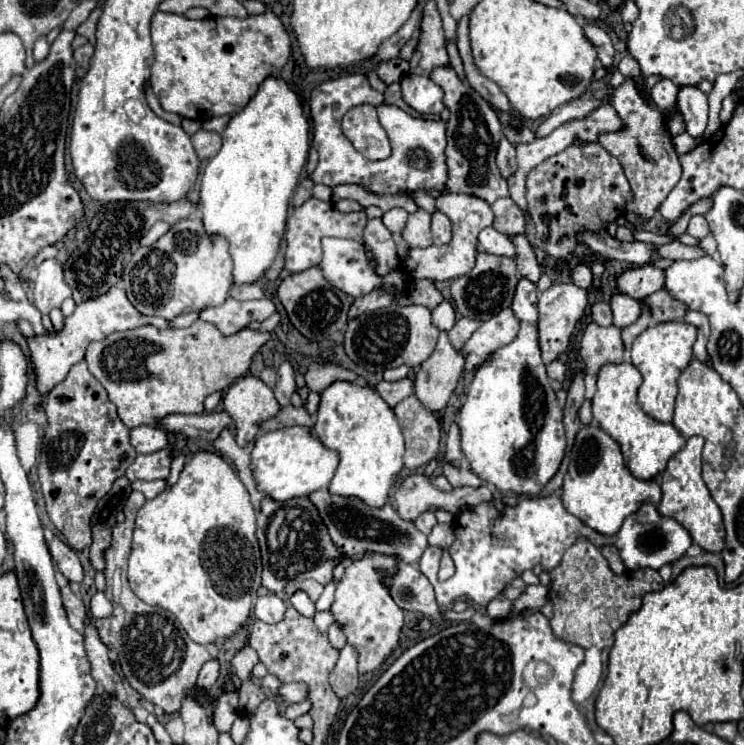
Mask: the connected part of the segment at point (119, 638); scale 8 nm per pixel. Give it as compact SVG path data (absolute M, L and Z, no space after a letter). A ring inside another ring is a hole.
M132 491L124 507L126 515L124 523L114 527L112 547L106 551L106 569L104 569L106 575L104 595L110 599L114 613L108 619L94 619L94 625L98 629L102 643L110 651L118 653L118 663L132 689L138 691L152 705L158 705L166 715L170 715L180 711L182 701L196 683L202 665L210 659L216 659L218 647L214 643L212 645L194 643L192 639L188 639L186 631L180 627L180 621L172 613L140 601L130 589L126 579L126 565L130 557L134 519L144 501L146 499L140 491Z

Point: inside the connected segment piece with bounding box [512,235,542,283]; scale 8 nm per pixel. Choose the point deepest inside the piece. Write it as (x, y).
(528, 267)

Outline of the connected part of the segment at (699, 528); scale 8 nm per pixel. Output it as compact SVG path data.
M699 436L690 437L682 451L670 457L666 471L662 477L662 501L658 505L658 511L662 515L668 515L676 519L694 539L696 545L700 545L704 551L720 553L724 549L724 525L722 525L722 511L712 499L704 479L702 479L702 450L704 439Z

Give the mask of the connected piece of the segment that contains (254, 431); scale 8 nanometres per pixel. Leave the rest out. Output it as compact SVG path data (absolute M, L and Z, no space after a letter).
M252 375L238 379L226 391L222 405L234 423L234 437L240 445L250 443L258 435L258 427L280 411L272 389Z

